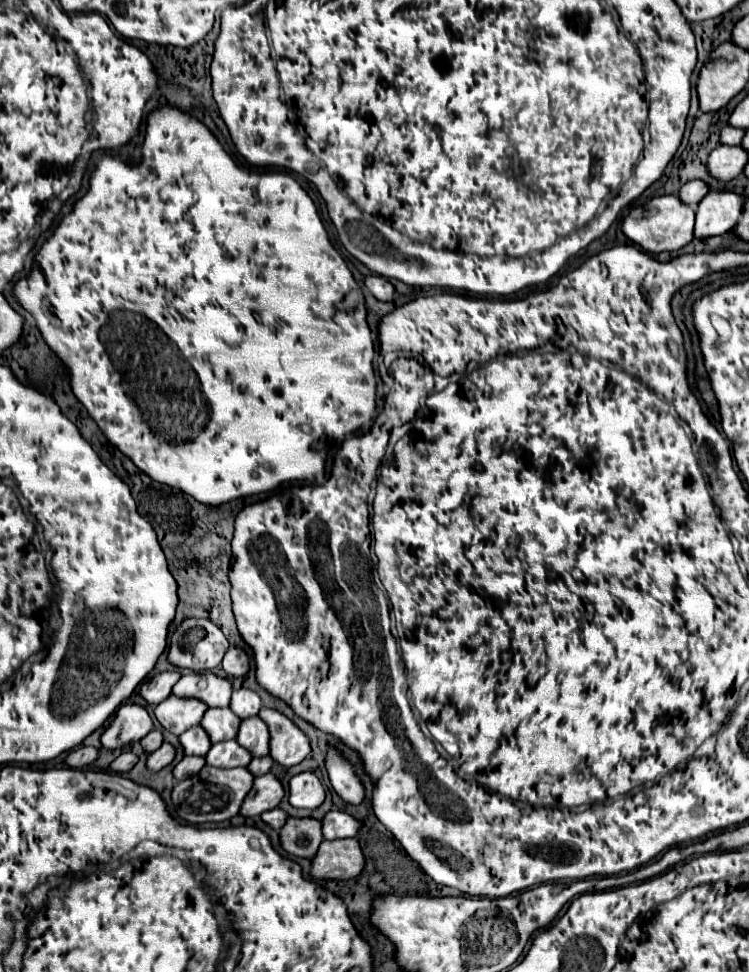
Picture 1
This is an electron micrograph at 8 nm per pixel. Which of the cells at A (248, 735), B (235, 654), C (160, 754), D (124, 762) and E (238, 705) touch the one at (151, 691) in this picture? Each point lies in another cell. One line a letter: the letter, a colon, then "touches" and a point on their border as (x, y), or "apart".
A: apart
B: apart
C: apart
D: apart
E: apart

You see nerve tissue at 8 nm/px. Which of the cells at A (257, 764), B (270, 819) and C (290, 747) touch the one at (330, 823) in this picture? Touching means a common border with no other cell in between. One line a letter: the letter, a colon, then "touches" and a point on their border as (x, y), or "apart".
A: apart
B: apart
C: apart

